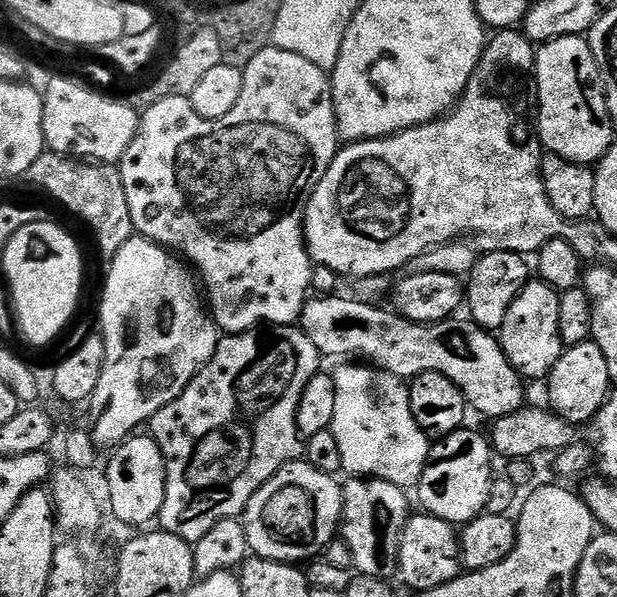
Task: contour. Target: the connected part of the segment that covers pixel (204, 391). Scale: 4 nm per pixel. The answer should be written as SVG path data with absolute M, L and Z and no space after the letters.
M269 325L250 329L247 333L233 333L220 340L217 351L211 356L209 363L205 363L203 370L189 382L185 391L181 391L181 395L173 399L173 403L161 407L161 411L153 414L149 422L149 435L161 447L161 455L165 459L165 471L167 472L165 503L161 503L161 511L157 518L158 528L162 532L177 535L177 539L185 539L194 543L202 539L206 532L221 519L242 518L243 513L249 507L249 499L253 499L253 495L257 495L257 491L265 487L265 483L269 483L269 479L273 479L273 475L277 475L281 467L285 467L290 461L298 461L304 456L305 441L299 436L297 407L301 403L301 395L305 387L309 387L309 379L313 379L313 375L320 372L319 361L321 362L321 354L317 351L317 347L313 347L313 343L309 343L302 329L295 325Z

